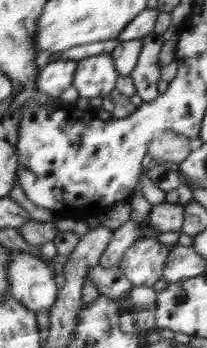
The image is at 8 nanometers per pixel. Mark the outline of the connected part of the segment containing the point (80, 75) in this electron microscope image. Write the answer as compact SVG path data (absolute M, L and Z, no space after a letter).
M102 52L78 62L72 86L78 88L81 97L103 98L115 88L119 73L112 57L112 52Z

